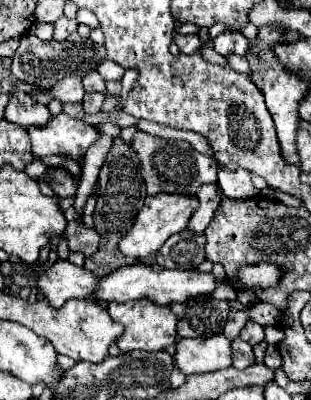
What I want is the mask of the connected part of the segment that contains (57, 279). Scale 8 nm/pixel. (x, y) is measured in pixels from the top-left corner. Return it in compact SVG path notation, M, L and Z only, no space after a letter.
M56 261L52 267L44 265L44 269L40 269L38 275L38 289L44 291L46 301L52 307L60 307L68 299L92 297L100 281L92 271L76 267L70 261Z

